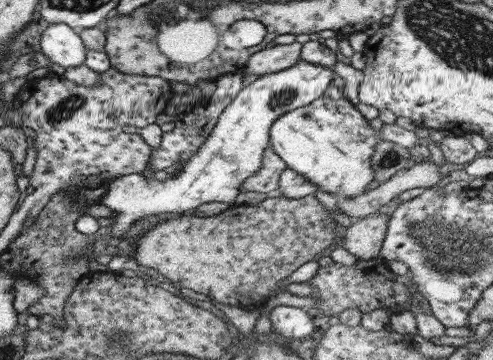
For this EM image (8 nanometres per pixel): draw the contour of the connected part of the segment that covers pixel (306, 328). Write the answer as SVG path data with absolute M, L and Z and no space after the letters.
M278 305L271 309L268 318L270 328L287 340L299 340L310 334L314 328L311 318L303 308Z

